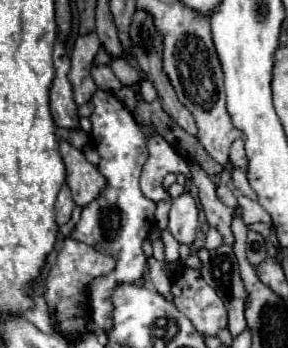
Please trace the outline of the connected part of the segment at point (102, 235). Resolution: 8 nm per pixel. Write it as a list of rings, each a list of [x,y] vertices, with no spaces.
[[[96,91],[92,97],[94,111],[90,115],[92,121],[92,143],[96,151],[100,153],[98,171],[106,179],[104,189],[100,195],[84,205],[80,221],[70,231],[70,239],[82,241],[96,251],[102,251],[106,255],[112,255],[116,261],[116,269],[112,273],[106,273],[102,277],[92,279],[88,285],[88,301],[92,309],[92,319],[96,323],[106,323],[106,311],[110,311],[110,303],[106,303],[106,295],[120,283],[136,283],[144,269],[146,269],[146,257],[142,253],[142,243],[146,235],[154,229],[154,211],[156,203],[146,199],[140,191],[138,179],[142,173],[142,165],[148,159],[146,151],[146,135],[142,133],[140,125],[134,121],[132,113],[124,109],[124,105],[116,99],[114,93],[108,91]]]

